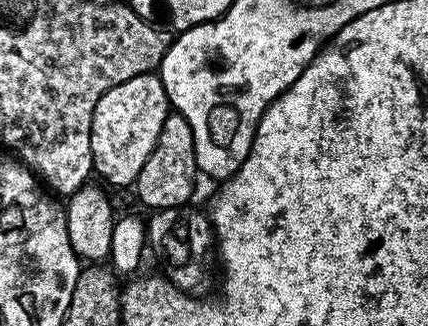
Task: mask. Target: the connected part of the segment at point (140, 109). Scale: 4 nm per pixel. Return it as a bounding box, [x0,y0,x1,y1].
[88,72,171,186]

